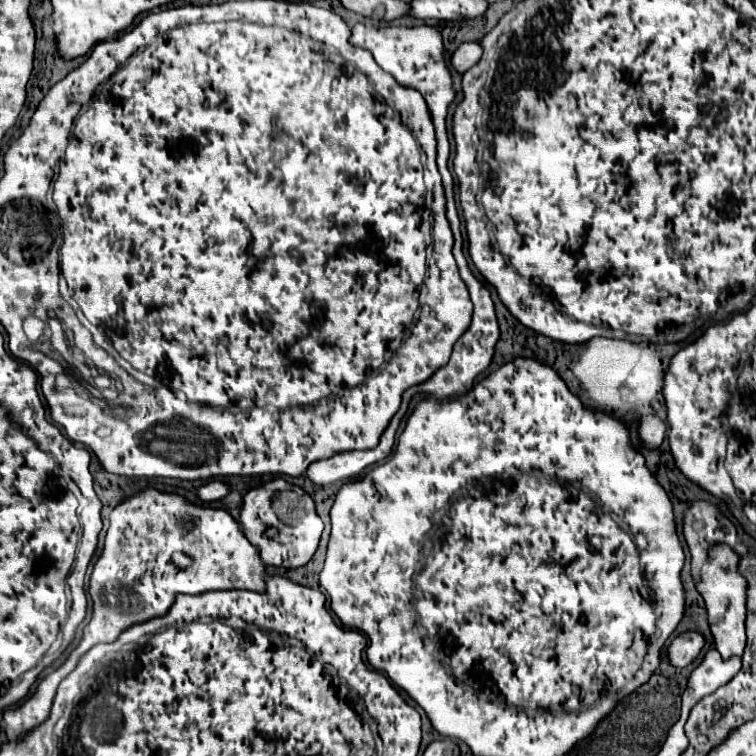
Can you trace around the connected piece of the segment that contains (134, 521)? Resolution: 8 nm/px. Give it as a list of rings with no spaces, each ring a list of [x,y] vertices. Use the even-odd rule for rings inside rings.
[[[146,489],[128,497],[110,513],[104,549],[90,575],[88,593],[94,605],[92,619],[82,631],[82,641],[54,673],[48,673],[38,683],[32,697],[28,697],[22,705],[4,711],[2,719],[8,739],[14,741],[48,719],[54,693],[60,681],[76,667],[80,655],[96,643],[112,643],[134,623],[160,617],[172,607],[176,593],[206,593],[218,589],[264,591],[264,581],[266,571],[258,557],[258,549],[244,537],[242,525],[224,509],[194,505],[178,495],[156,489]],[[176,551],[192,557],[192,565],[188,569],[182,571],[172,563],[172,553]]]

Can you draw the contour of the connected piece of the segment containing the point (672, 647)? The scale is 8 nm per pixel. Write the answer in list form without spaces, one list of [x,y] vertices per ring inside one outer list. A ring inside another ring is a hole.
[[[686,631],[666,645],[664,655],[668,657],[672,667],[686,667],[698,657],[702,647],[704,647],[704,637],[696,631]]]

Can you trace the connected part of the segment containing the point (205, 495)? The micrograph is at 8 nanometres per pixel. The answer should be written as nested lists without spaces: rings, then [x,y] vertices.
[[[210,481],[210,483],[202,485],[202,487],[196,491],[196,497],[198,497],[198,501],[202,501],[202,503],[210,503],[210,501],[222,499],[226,493],[228,493],[228,485],[220,483],[220,481]]]

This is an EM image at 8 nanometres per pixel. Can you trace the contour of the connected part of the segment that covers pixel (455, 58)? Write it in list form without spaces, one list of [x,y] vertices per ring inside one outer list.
[[[462,43],[450,59],[450,65],[458,71],[458,73],[466,73],[482,55],[482,47],[480,43]]]

